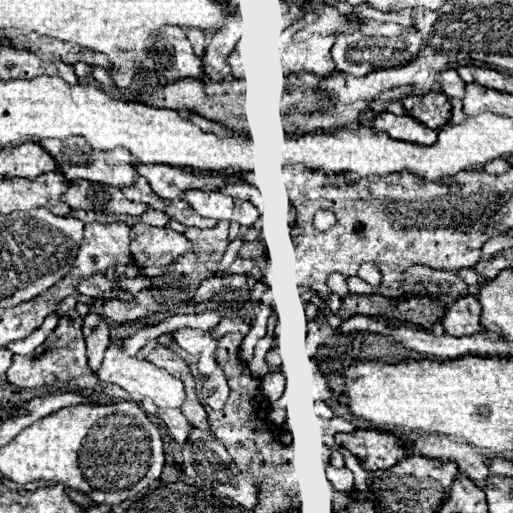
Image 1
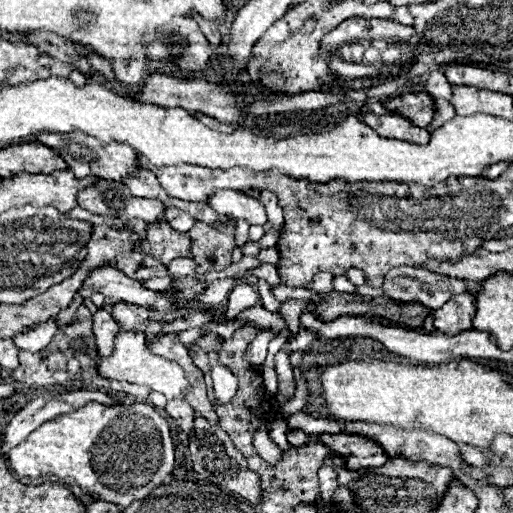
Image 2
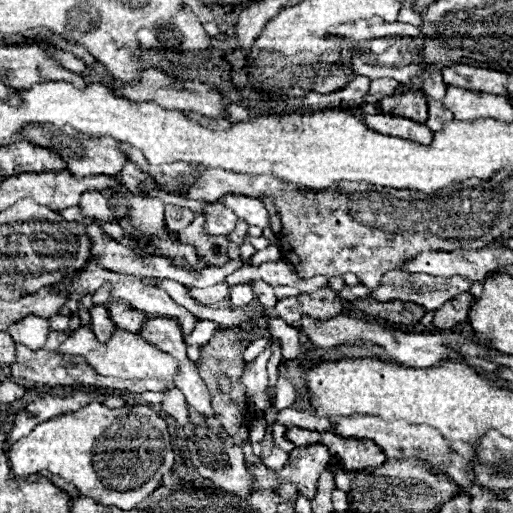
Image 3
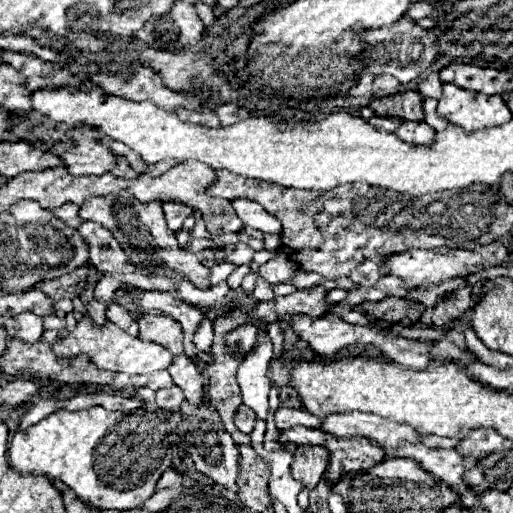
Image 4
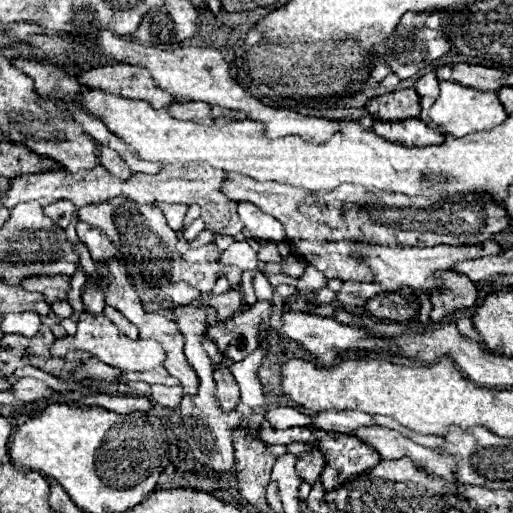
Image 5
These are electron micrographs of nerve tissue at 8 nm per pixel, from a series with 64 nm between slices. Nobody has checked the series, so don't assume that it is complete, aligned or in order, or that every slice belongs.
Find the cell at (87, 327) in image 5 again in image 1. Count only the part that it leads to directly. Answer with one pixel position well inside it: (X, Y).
(141, 377)

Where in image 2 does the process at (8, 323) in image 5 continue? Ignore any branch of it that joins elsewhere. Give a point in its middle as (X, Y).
(35, 340)

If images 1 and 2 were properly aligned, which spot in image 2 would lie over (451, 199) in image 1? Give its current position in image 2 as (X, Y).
(442, 200)

